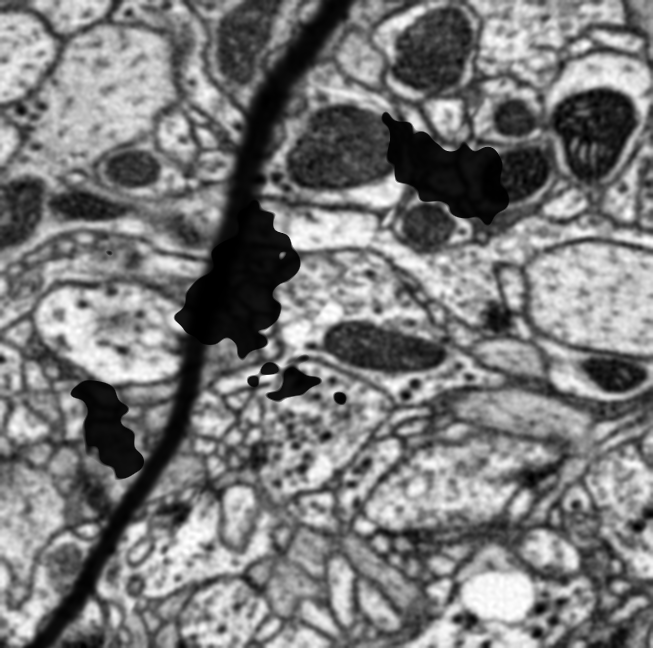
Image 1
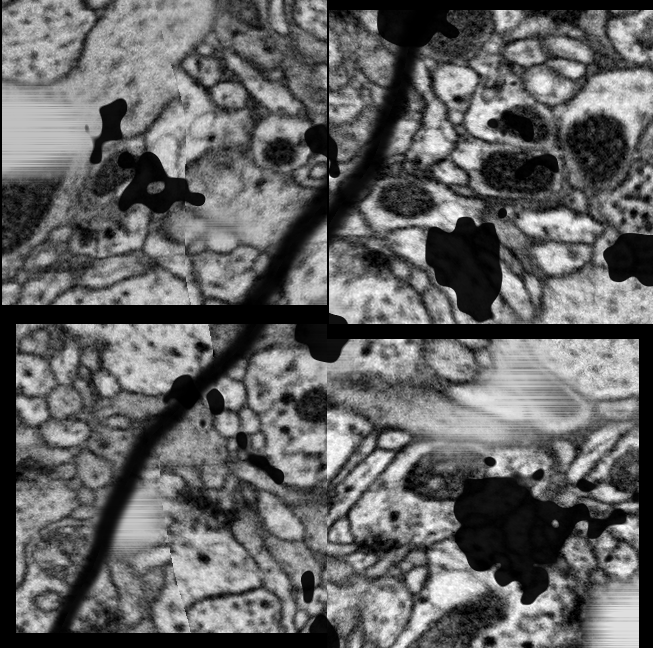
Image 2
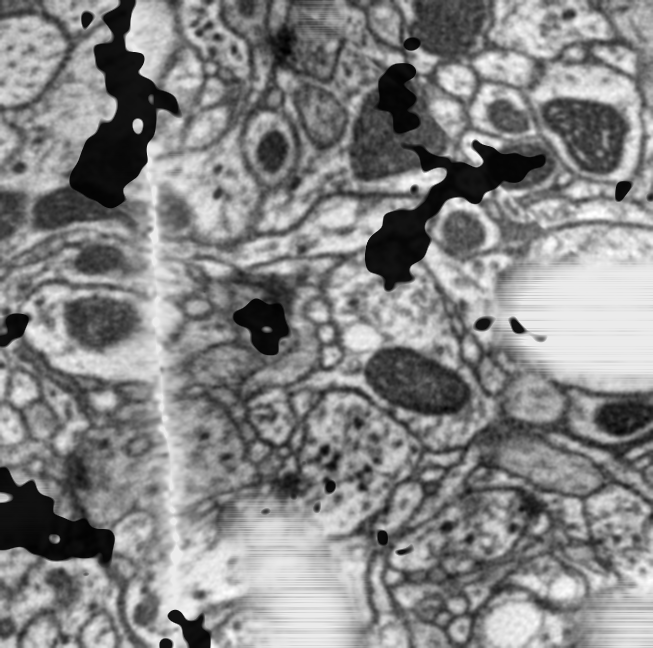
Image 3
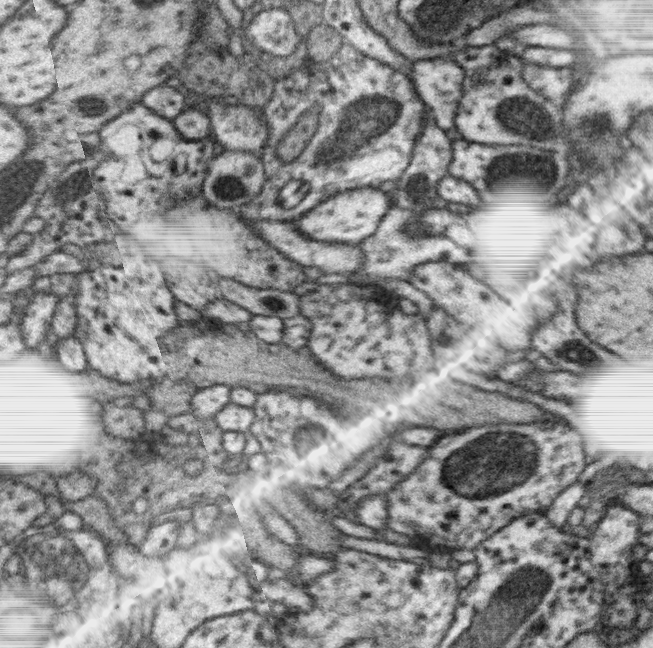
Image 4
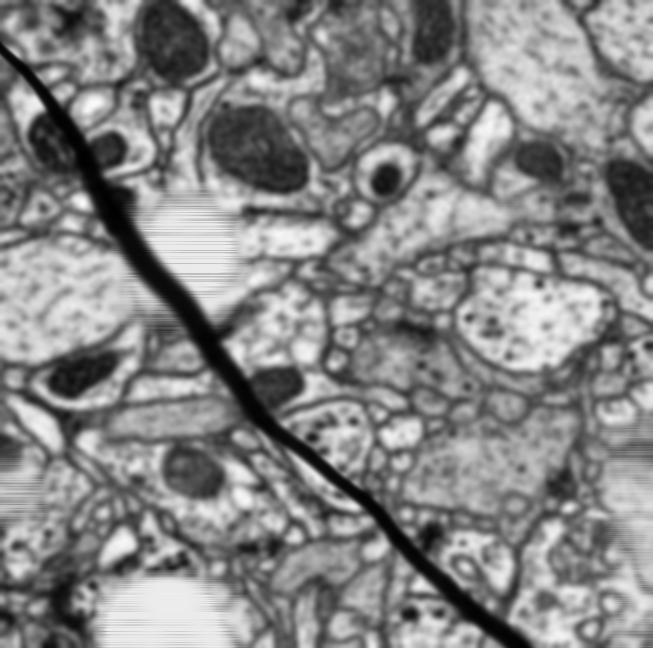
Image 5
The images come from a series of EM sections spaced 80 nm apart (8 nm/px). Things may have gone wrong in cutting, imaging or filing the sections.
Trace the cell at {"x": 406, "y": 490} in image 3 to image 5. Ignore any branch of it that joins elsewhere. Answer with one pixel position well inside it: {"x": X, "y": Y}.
{"x": 301, "y": 506}

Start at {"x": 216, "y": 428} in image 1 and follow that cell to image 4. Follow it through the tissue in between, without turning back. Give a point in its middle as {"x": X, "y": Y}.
{"x": 236, "y": 417}

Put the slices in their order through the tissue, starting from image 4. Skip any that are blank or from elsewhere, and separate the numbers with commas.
4, 2, 5, 1, 3

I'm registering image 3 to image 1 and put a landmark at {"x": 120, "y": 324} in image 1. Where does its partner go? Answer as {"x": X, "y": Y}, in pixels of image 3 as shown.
{"x": 103, "y": 325}

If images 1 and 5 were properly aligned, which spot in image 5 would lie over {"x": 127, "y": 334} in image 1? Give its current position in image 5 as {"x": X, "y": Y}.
{"x": 530, "y": 325}

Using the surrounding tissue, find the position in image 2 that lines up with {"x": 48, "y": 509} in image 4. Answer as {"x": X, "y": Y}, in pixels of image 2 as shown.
{"x": 81, "y": 508}

